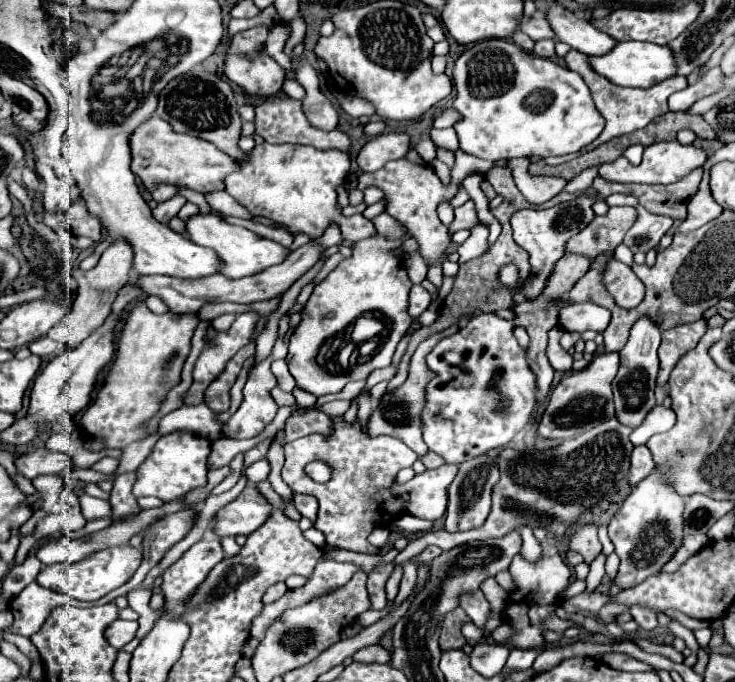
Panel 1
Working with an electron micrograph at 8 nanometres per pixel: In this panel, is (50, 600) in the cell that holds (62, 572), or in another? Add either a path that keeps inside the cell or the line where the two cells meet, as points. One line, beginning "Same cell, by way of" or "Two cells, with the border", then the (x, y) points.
Two cells, with the border (36, 582), (47, 589), (51, 589), (51, 591), (65, 593), (65, 595), (69, 595), (69, 597), (73, 597), (76, 600), (96, 602)

